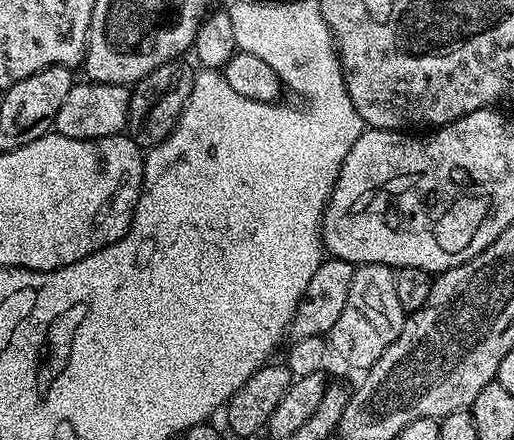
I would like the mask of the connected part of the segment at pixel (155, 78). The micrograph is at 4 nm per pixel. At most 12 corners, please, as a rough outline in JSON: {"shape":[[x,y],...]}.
{"shape":[[185,61],[131,88],[126,134],[141,149],[172,135],[194,89]]}

